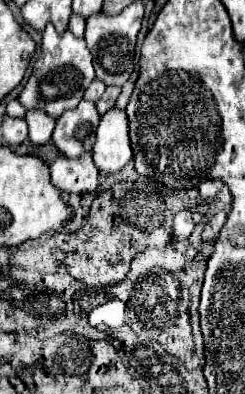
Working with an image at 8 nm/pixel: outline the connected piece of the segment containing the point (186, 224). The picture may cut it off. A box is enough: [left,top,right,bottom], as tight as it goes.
[173,211,193,241]

